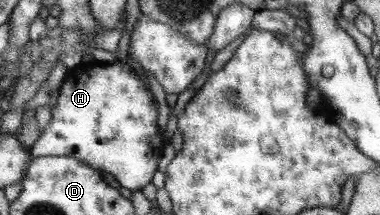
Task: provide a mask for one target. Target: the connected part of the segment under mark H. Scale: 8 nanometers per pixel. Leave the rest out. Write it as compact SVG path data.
M121 60L115 63L95 62L95 67L77 67L66 73L59 86L55 106L50 108L51 118L47 128L40 132L39 139L30 149L31 158L43 156L69 156L83 161L98 171L109 173L120 187L129 191L140 190L151 182L151 175L157 171L157 161L161 157L164 140L157 127L157 109L135 73L123 65Z

